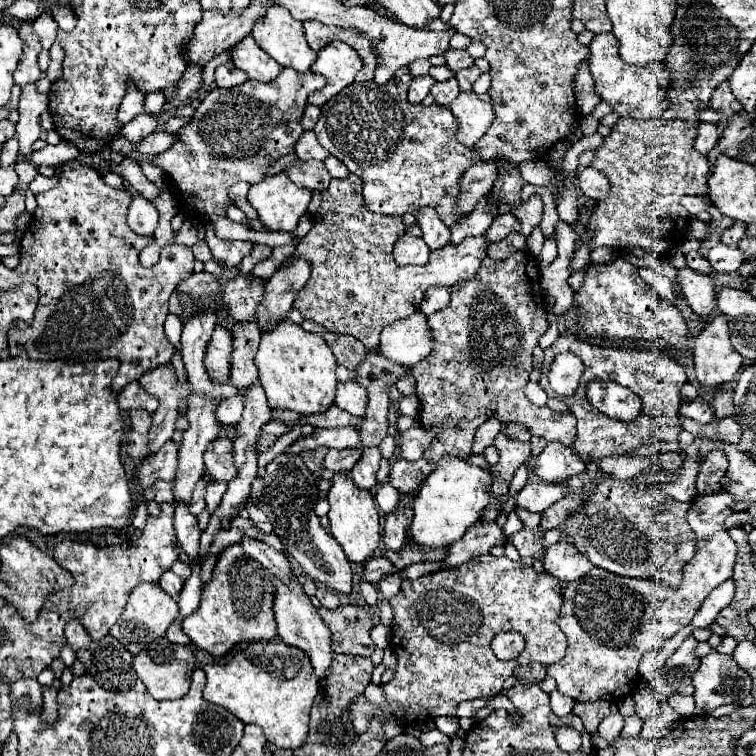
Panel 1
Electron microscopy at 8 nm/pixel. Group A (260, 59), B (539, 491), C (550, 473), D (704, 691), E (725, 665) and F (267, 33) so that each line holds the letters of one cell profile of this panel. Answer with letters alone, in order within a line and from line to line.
A
B
C
D E
F

